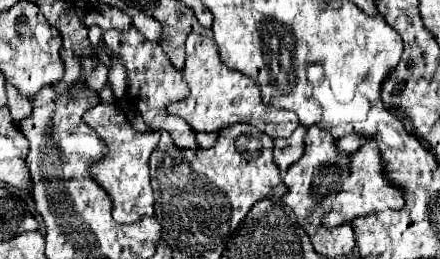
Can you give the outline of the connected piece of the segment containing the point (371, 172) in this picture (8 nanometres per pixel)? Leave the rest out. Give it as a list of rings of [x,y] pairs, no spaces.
[[[369,139],[363,143],[363,147],[359,151],[355,151],[355,157],[351,157],[351,175],[343,183],[343,189],[333,203],[333,209],[325,215],[325,225],[331,229],[331,227],[343,225],[343,223],[351,223],[355,217],[379,213],[385,209],[401,209],[403,205],[405,205],[403,189],[397,187],[395,183],[391,183],[383,175],[383,157],[379,153],[375,139]]]

